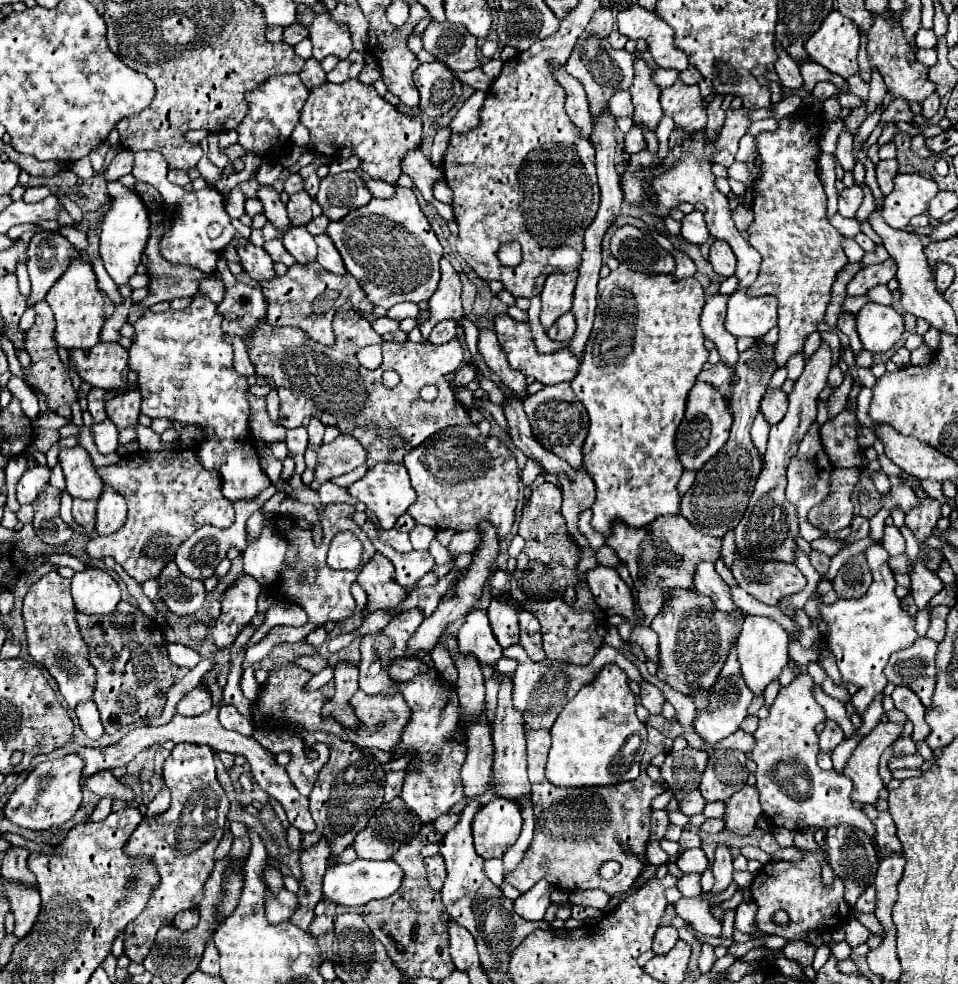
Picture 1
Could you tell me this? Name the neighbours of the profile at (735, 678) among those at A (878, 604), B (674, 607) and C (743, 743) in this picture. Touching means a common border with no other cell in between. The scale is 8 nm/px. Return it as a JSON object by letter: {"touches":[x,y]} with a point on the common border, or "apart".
{"A":"apart","B":{"touches":[723,661]},"C":{"touches":[727,737]}}

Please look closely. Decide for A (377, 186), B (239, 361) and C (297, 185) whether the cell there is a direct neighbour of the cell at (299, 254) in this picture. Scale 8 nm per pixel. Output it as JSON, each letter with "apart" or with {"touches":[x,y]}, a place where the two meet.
{"A":"apart","B":"apart","C":"apart"}

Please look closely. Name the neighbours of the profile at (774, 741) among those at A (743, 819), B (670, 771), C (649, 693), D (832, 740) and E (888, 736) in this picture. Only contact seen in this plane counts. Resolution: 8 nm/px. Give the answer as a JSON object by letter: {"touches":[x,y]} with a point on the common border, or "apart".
{"A":{"touches":[759,798]},"B":"apart","C":"apart","D":{"touches":[818,742]},"E":{"touches":[851,791]}}

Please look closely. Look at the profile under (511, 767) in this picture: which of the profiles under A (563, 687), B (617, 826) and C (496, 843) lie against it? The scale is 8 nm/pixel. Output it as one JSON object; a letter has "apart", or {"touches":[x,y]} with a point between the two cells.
{"A":{"touches":[514,704]},"B":{"touches":[526,761]},"C":{"touches":[508,797]}}

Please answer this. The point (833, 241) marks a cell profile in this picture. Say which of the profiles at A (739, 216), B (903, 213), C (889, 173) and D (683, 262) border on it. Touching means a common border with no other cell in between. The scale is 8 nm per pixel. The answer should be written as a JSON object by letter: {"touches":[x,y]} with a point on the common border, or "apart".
{"A":{"touches":[753,216]},"B":"apart","C":"apart","D":"apart"}

